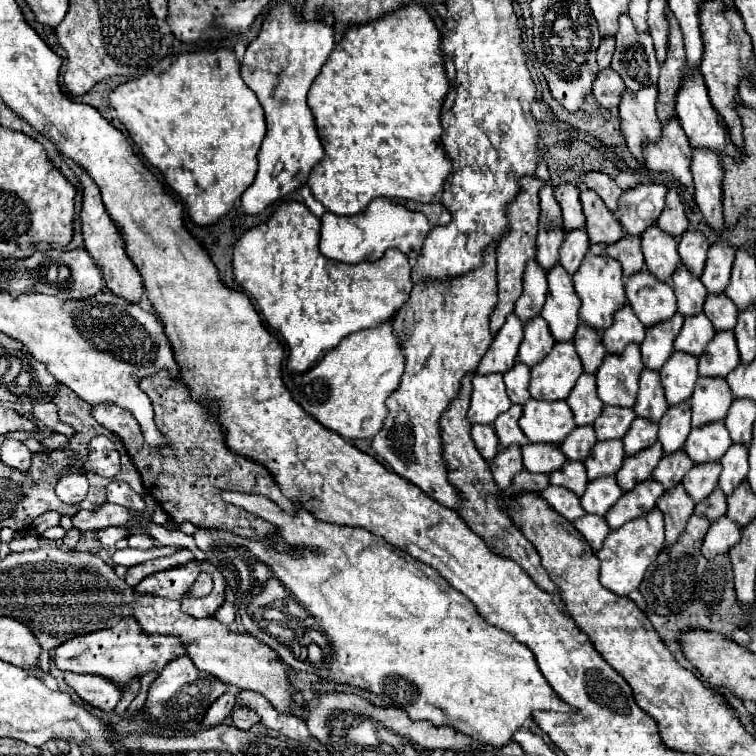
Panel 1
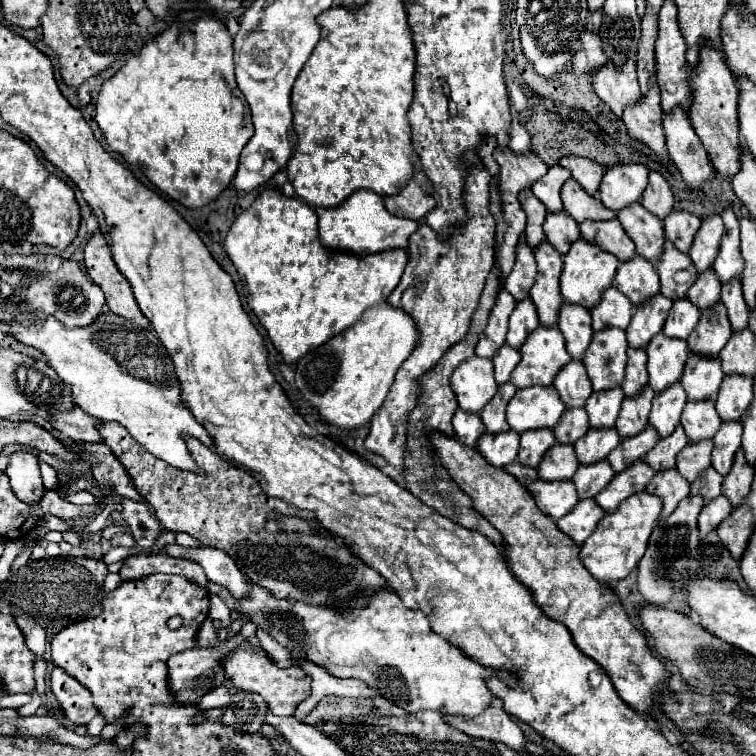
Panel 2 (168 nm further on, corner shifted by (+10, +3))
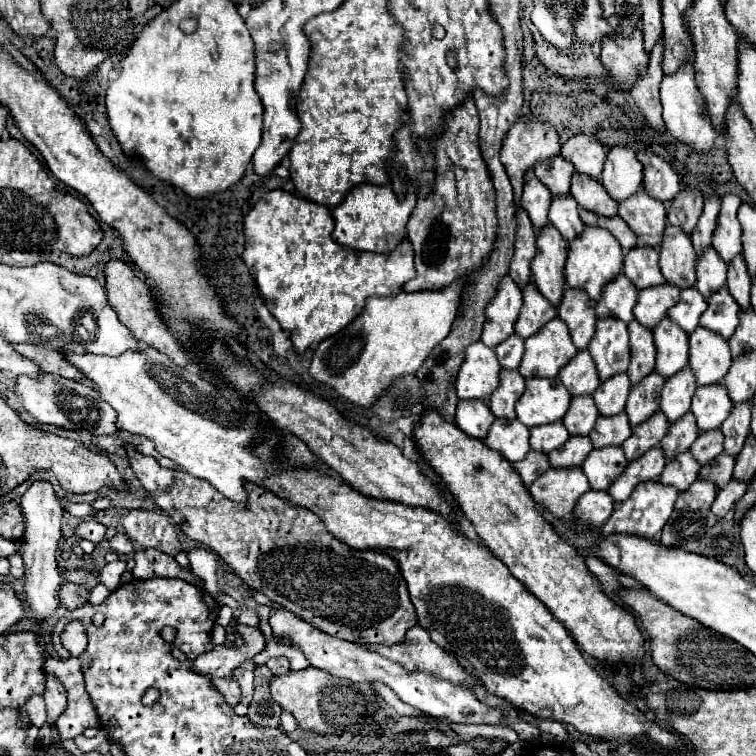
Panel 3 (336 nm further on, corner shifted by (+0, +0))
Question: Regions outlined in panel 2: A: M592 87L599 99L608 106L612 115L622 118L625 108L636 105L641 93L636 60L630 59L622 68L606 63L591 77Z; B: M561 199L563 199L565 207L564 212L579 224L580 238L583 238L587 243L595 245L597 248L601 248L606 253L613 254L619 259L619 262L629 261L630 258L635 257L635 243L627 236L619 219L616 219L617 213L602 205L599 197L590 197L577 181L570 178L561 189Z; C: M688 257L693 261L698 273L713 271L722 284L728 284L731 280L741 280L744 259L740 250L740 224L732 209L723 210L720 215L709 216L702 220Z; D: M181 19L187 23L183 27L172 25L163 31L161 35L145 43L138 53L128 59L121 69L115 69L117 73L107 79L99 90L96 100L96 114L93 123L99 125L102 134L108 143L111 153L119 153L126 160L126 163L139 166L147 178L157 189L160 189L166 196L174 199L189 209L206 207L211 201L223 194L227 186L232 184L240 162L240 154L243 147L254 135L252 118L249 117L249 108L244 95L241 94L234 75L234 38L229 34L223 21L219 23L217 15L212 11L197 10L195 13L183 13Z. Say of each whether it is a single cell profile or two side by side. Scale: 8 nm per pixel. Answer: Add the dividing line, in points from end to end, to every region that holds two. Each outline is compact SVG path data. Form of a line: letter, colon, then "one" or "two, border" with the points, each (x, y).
A: one
B: two, border (615, 219), (588, 219), (583, 220), (579, 224)
C: two, border (720, 215), (724, 225), (724, 233), (720, 240), (719, 251), (712, 262), (712, 270)
D: one

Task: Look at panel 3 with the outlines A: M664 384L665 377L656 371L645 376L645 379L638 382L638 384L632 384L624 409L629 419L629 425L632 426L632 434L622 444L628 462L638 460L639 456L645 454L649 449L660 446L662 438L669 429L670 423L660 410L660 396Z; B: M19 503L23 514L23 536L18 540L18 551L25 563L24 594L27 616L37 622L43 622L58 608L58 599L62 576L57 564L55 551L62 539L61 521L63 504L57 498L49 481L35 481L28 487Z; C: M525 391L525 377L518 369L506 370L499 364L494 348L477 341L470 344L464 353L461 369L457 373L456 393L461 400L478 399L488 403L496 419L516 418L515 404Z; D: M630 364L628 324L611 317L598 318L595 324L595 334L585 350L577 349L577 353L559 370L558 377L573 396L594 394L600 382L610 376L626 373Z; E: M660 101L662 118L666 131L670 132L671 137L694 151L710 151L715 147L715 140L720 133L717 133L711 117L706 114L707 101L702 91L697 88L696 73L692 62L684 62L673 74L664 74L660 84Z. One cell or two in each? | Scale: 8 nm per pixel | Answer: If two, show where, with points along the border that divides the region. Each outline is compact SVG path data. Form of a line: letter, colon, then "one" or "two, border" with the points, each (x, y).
A: two, border (659, 409), (645, 419), (632, 427)
B: one
C: two, border (502, 368), (498, 373), (498, 386), (490, 394), (488, 402)
D: two, border (587, 349), (595, 365), (602, 380)
E: one

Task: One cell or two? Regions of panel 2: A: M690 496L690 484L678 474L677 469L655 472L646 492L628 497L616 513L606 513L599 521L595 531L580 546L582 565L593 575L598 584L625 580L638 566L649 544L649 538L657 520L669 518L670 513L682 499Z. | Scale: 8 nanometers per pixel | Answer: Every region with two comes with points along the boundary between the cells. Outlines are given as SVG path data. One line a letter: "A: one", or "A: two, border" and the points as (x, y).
A: two, border (645, 492), (655, 495), (661, 500), (658, 519)

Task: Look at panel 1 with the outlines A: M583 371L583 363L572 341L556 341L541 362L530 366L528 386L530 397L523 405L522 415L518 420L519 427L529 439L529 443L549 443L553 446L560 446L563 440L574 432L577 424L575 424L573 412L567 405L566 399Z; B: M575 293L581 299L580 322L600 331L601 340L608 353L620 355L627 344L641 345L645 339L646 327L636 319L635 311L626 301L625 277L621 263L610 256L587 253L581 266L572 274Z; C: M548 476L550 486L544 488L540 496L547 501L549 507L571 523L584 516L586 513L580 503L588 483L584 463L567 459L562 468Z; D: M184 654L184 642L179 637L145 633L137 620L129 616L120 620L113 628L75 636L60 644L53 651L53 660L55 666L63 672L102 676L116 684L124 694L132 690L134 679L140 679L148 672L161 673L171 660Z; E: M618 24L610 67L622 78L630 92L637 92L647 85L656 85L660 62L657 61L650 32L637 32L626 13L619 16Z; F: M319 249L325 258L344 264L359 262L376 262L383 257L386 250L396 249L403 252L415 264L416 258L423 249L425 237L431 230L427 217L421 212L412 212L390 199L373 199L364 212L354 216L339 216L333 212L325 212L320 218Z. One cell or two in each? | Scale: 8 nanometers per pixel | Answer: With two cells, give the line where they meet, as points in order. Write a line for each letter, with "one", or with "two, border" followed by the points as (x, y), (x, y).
A: two, border (529, 397), (546, 400), (565, 400)
B: two, border (626, 301), (623, 307), (612, 317), (610, 325), (600, 331)
C: two, border (550, 485), (553, 484), (571, 489), (579, 497)
D: one
E: one
F: one

